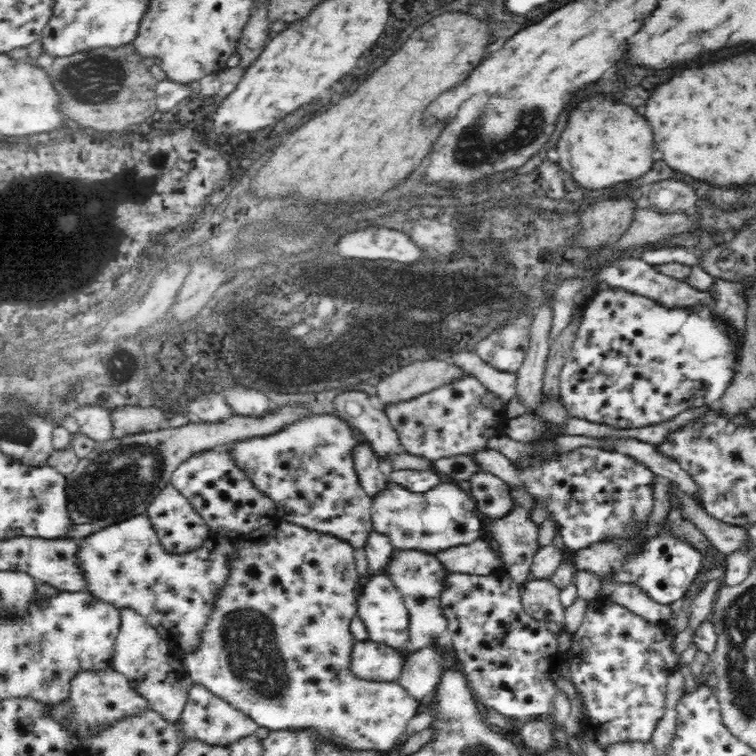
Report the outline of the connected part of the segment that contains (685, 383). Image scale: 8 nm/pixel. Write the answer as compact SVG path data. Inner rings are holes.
M604 287L595 298L593 298L587 305L580 306L579 312L579 326L575 332L570 346L568 358L565 358L559 374L559 402L567 415L574 418L588 420L596 424L604 424L615 429L625 428L640 428L640 426L648 426L648 424L656 424L662 422L666 418L676 416L678 412L690 408L690 406L700 406L700 404L711 404L717 401L732 380L735 374L732 371L734 368L734 360L736 360L736 353L734 353L734 341L732 335L728 333L728 327L712 317L710 307L694 307L690 310L679 308L670 308L662 306L658 301L650 299L641 295L631 296L628 291L623 288Z

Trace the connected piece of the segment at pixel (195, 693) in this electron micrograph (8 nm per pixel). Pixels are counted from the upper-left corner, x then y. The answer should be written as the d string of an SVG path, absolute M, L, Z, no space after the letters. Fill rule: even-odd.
M196 685L191 688L191 693L183 712L181 728L187 736L199 738L208 744L228 747L237 740L254 735L259 726L240 710L236 710L229 702L216 696L205 686Z

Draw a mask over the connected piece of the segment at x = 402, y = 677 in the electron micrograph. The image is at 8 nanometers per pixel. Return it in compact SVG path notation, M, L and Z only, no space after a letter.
M445 638L409 654L396 681L418 699L433 692L448 671L461 672L461 662L455 644Z

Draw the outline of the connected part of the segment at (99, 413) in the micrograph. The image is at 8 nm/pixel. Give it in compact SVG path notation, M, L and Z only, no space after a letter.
M90 404L76 409L72 416L78 421L81 432L100 444L114 438L110 415L103 407Z

